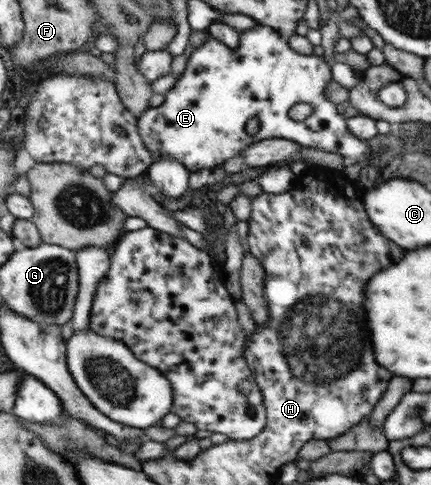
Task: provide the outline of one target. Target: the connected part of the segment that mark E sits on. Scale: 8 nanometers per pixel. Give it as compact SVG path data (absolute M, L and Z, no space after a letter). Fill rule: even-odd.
M255 23L255 25L254 28L240 33L241 43L236 50L231 49L231 47L225 45L222 41L210 36L206 43L190 54L187 69L182 73L181 77L178 78L174 86L164 95L166 98L163 103L160 106L149 108L138 118L139 131L142 134L143 141L146 142L147 149L149 149L153 155L153 162L159 162L159 160L171 156L171 158L175 158L175 160L179 160L179 162L185 165L191 173L193 173L193 171L201 171L201 169L211 170L214 167L221 166L229 159L242 156L243 153L246 152L246 149L250 148L250 145L253 145L255 142L261 140L283 139L294 141L299 146L311 152L313 149L318 149L323 151L323 153L337 153L337 155L341 155L346 161L360 163L362 165L368 164L365 162L365 160L369 160L369 146L367 146L366 140L360 140L351 132L347 133L345 121L339 117L335 105L333 105L333 102L329 103L327 97L323 97L323 89L326 89L326 85L329 84L327 81L332 79L332 75L329 75L329 67L323 63L321 56L295 53L294 50L290 48L289 43L287 43L283 37L280 37L279 33L275 32L274 29L267 26L261 26L259 23ZM301 101L311 106L311 113L303 119L303 121L293 121L293 119L287 117L287 109ZM253 117L257 117L258 130L254 135L249 135L249 133L247 133L247 123L249 123Z

